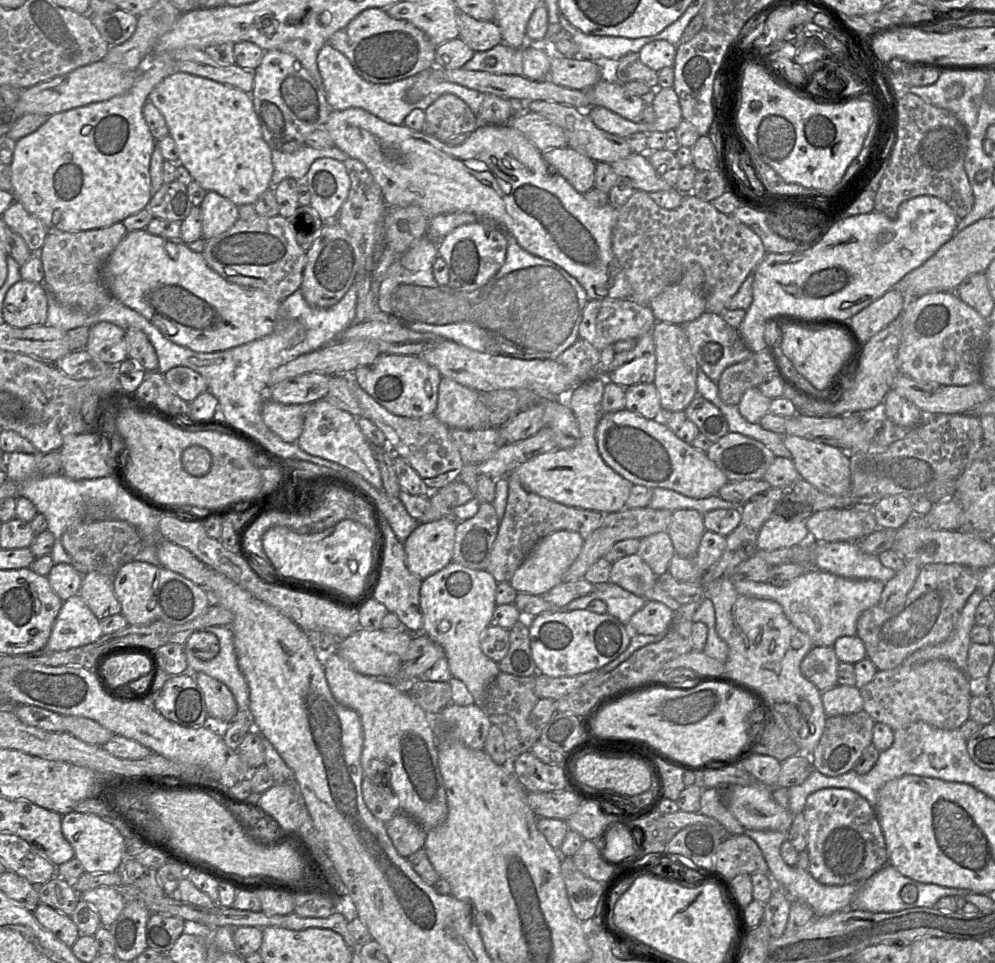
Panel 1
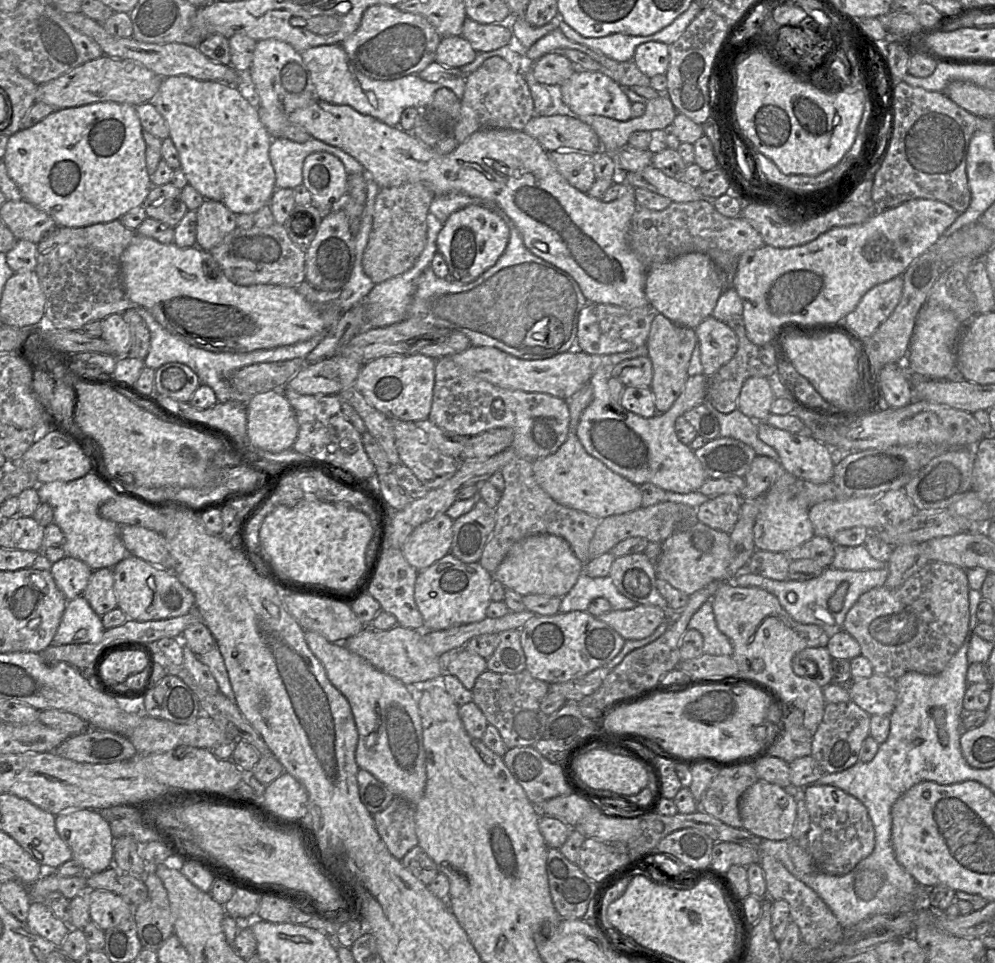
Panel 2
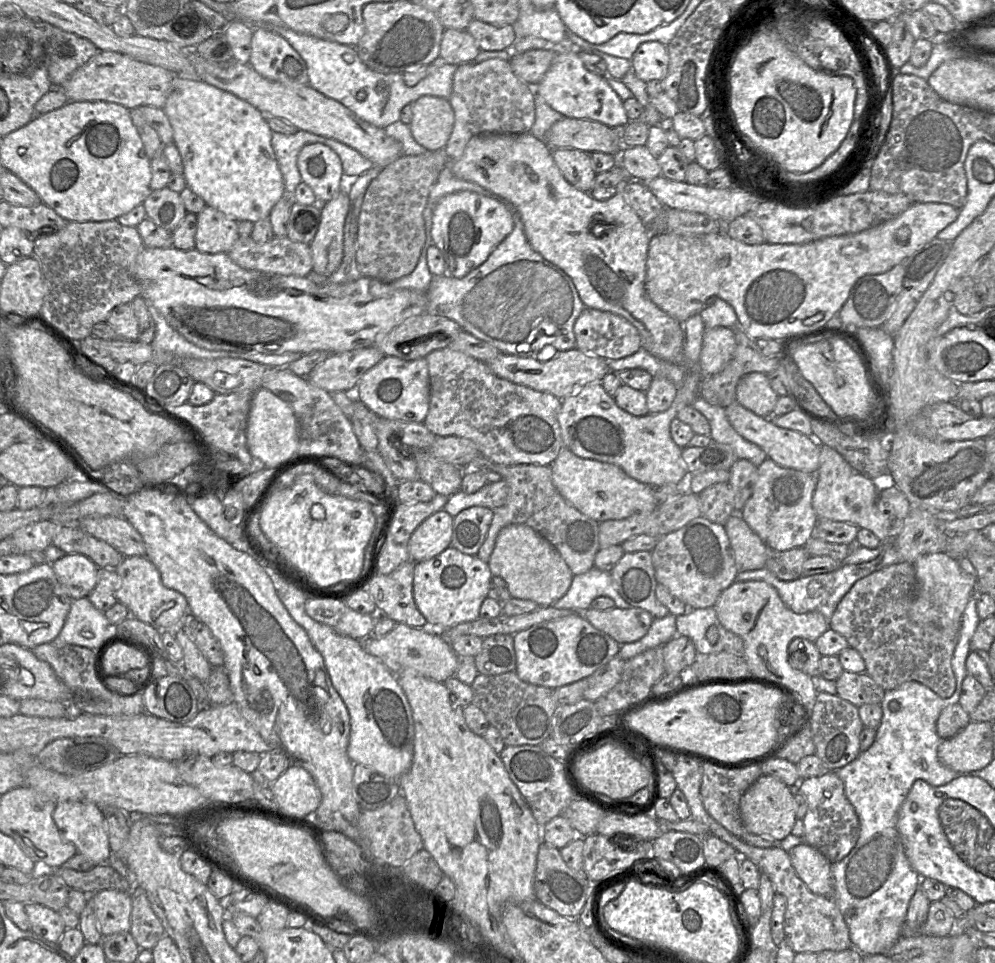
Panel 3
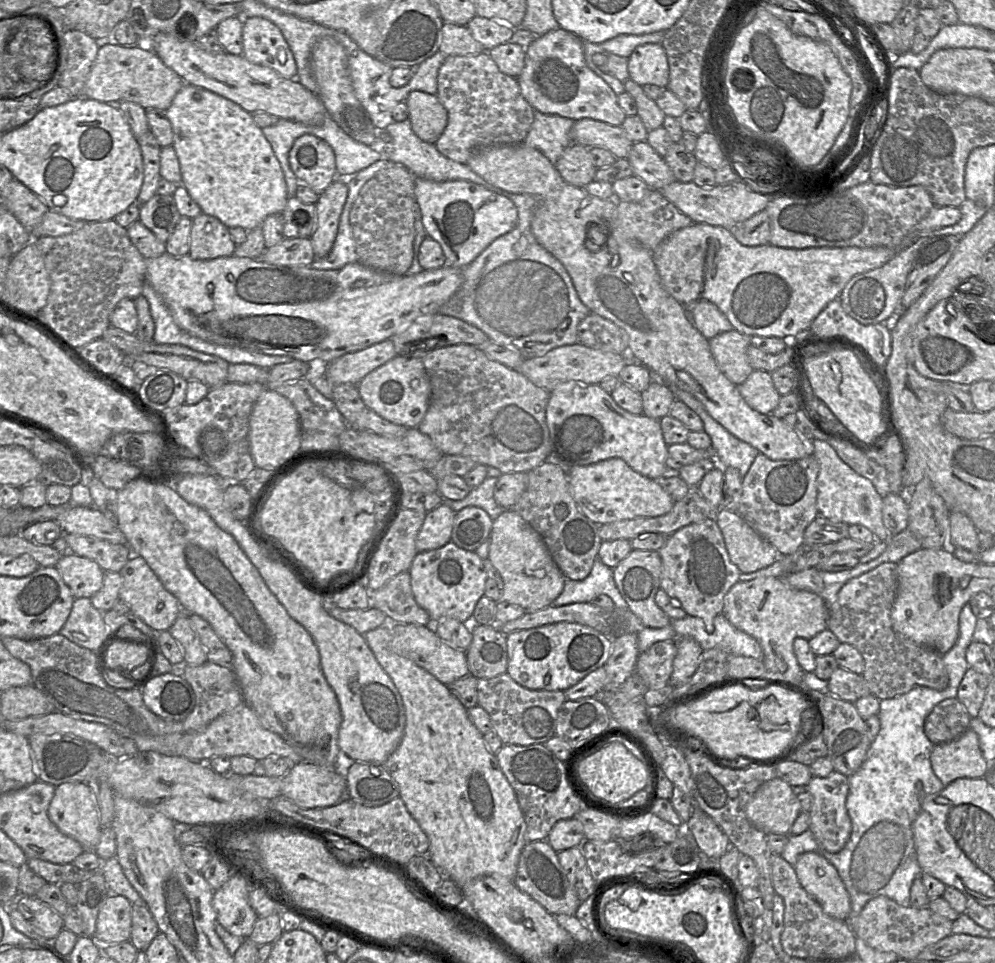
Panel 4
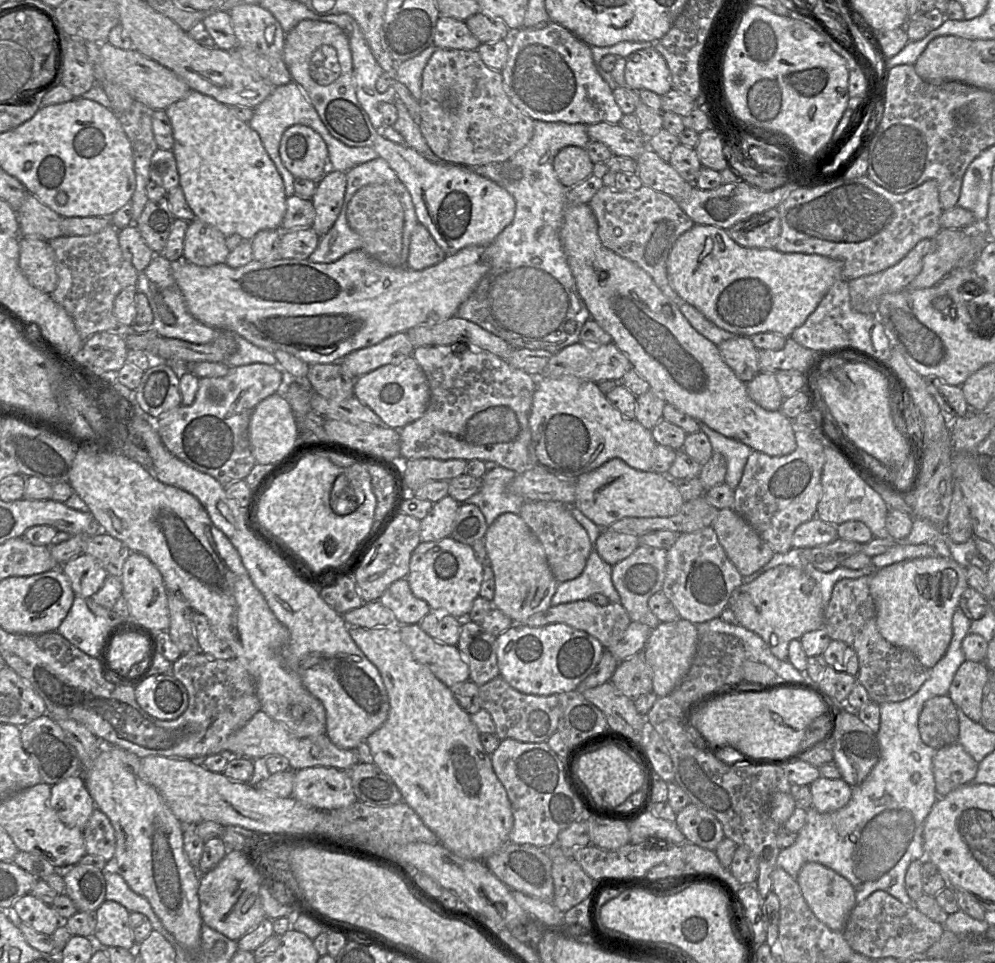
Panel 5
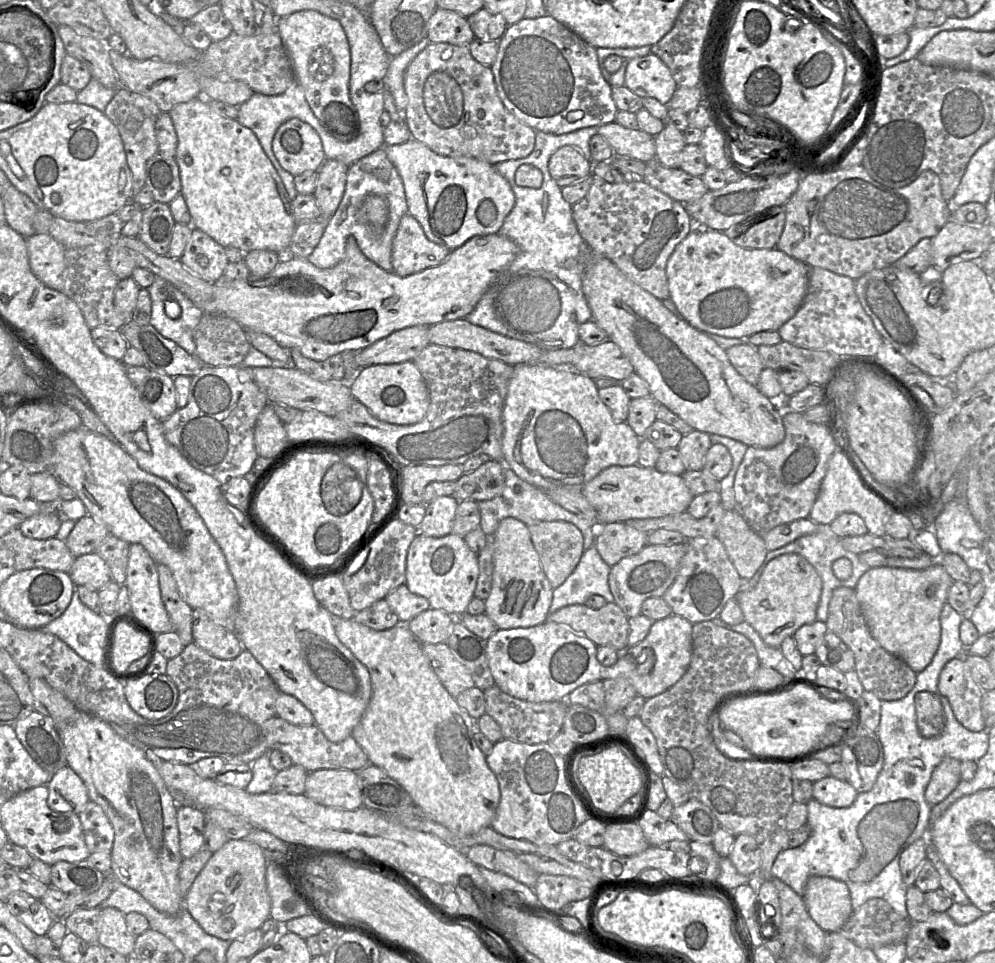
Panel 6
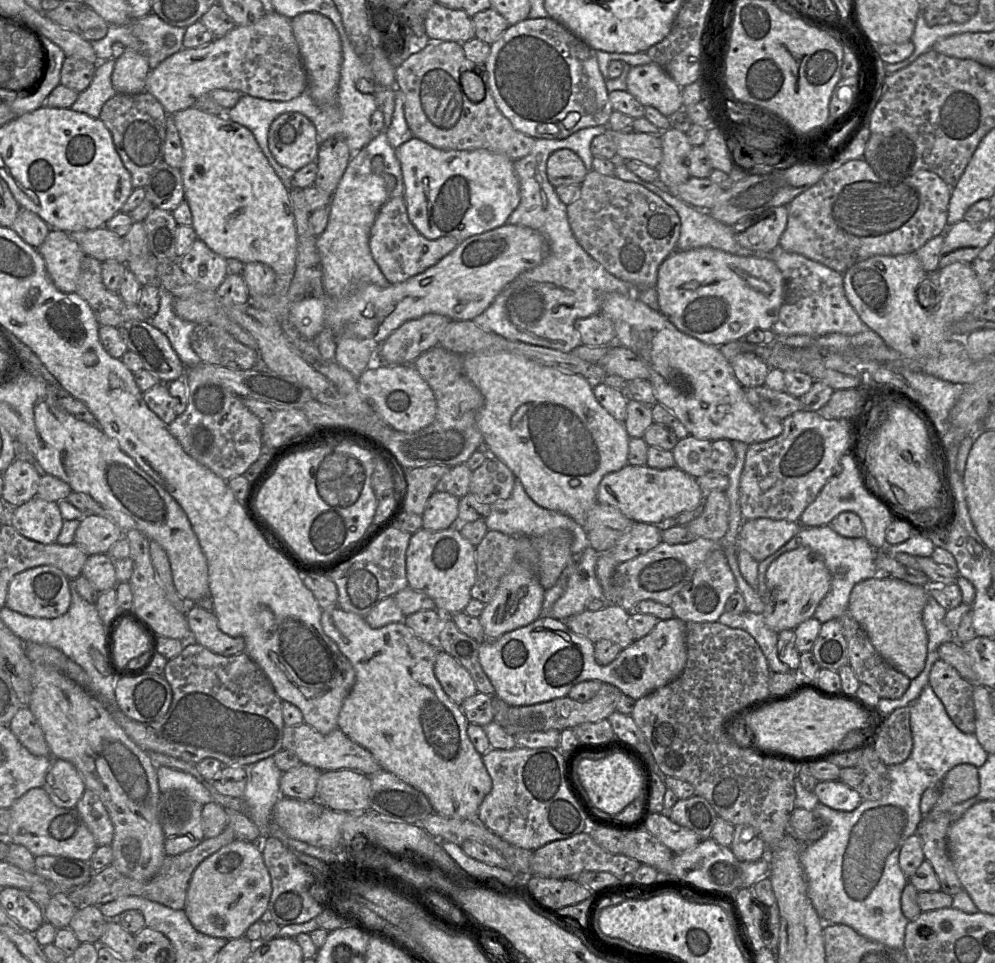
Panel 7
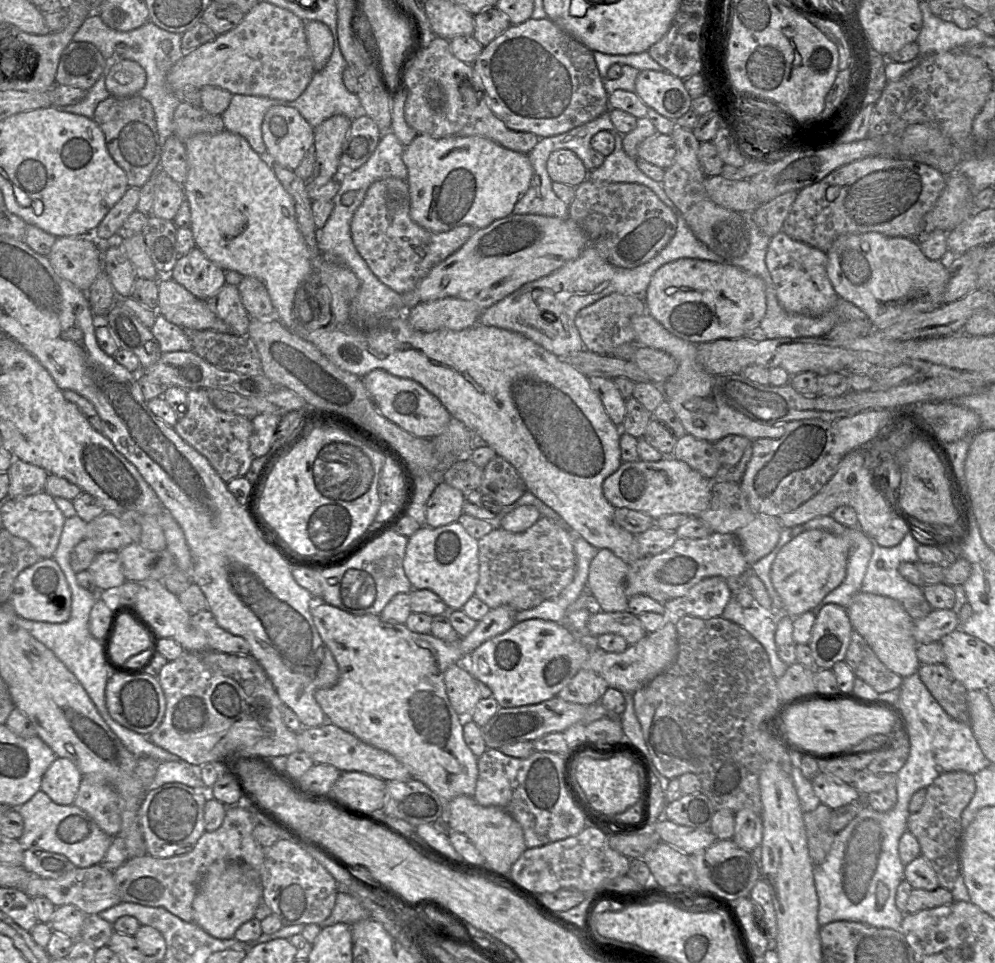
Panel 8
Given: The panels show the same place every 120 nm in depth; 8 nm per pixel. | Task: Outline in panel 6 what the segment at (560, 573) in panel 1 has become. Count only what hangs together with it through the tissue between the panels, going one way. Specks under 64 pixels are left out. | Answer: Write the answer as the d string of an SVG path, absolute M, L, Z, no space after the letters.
M507 517L500 521L495 533L488 537L493 541L494 568L491 592L485 600L484 613L495 623L498 629L528 628L545 622L550 614L549 607L554 589L542 569L528 526L516 518Z

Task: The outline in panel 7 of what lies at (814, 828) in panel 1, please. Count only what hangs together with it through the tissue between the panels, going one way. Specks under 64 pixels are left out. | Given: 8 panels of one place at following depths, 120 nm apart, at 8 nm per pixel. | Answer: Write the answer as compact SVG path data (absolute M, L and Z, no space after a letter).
M841 780L818 781L813 792L820 803L834 810L850 812L862 802L859 792Z

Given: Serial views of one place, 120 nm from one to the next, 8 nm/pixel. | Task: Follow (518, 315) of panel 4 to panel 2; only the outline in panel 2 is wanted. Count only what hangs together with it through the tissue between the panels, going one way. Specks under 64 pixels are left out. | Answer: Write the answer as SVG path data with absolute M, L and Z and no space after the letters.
M503 216L503 220L509 227L510 235L497 262L468 284L439 278L430 265L417 281L408 317L421 319L438 328L458 330L470 339L472 346L495 347L524 360L544 360L573 350L577 346L579 314L588 300L568 273L526 248L519 230L508 216Z

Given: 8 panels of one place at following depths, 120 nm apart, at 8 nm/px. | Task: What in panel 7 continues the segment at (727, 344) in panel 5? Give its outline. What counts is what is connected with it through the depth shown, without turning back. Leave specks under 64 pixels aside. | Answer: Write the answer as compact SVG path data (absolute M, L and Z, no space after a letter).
M740 353L730 364L735 378L743 388L764 386L770 368L754 353Z

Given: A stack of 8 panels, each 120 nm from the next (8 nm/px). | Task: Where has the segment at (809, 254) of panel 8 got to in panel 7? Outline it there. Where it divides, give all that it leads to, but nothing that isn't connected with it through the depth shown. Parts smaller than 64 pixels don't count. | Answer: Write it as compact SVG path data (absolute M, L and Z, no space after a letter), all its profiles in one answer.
M779 245L769 255L785 281L785 298L781 305L778 320L771 328L776 336L809 335L821 337L832 333L856 335L867 327L847 300L843 287L843 274L813 261L801 254L784 251Z

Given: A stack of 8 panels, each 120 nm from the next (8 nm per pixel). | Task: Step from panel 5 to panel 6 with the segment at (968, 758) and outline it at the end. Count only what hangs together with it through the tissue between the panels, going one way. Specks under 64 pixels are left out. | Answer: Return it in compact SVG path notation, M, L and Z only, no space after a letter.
M946 757L933 770L925 789L925 800L931 805L942 802L961 781L961 761Z

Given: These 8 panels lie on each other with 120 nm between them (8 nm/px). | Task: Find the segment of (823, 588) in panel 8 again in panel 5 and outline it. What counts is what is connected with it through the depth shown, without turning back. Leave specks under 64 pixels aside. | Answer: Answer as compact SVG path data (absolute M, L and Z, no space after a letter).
M785 564L771 568L754 581L734 589L728 607L739 625L759 635L772 654L783 661L788 660L791 640L823 627L822 595L818 584L803 571Z

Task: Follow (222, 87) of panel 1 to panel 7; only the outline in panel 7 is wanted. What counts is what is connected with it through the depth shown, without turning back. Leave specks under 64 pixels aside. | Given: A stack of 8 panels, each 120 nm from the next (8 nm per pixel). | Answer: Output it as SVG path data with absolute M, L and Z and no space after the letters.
M194 106L176 112L173 119L184 152L184 161L180 169L184 200L191 210L191 227L197 239L224 259L234 258L243 264L260 262L271 267L276 276L294 276L297 233L289 189L270 166L253 133L226 116L207 114Z

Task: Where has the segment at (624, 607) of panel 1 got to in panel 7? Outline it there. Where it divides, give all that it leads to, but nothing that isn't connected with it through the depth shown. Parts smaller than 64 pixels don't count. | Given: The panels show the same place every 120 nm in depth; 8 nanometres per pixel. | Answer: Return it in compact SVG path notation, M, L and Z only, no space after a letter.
M589 546L576 556L575 571L569 578L565 592L550 611L549 616L552 618L566 620L586 610L591 600L604 600L596 576L596 563L600 553Z

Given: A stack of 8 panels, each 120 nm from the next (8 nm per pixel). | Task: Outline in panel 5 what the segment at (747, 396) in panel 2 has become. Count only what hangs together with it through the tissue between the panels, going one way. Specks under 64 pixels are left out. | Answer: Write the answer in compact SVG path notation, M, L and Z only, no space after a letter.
M760 372L746 384L749 397L767 411L779 411L784 396L775 374Z

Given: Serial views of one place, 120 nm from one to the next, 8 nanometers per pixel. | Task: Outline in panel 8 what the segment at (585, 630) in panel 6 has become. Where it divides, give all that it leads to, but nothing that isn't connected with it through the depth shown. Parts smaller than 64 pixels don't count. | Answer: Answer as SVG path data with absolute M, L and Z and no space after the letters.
M629 611L591 614L587 628L593 636L607 633L620 635L629 645L637 643L648 634L639 617Z

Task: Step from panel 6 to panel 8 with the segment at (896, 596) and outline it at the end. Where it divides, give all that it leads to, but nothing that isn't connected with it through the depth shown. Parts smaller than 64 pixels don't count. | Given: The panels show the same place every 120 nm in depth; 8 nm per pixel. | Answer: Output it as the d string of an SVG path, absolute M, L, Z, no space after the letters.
M859 591L852 597L847 613L853 630L858 632L871 647L879 660L902 678L918 672L921 666L913 636L914 620L903 605L892 598Z

